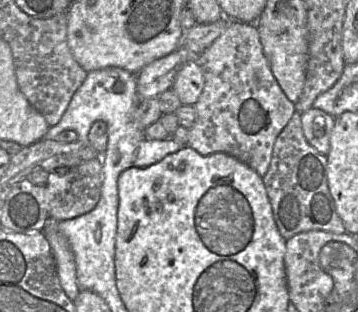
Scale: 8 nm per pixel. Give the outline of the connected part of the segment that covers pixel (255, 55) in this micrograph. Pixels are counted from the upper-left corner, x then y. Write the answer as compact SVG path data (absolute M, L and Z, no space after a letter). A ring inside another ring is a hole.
M231 21L225 31L200 54L197 62L203 71L204 88L199 99L193 105L196 109L196 118L193 126L189 129L187 146L194 149L202 156L207 156L213 153L226 153L231 155L251 167L263 177L269 168L276 138L293 116L295 112L295 104L287 98L269 67L268 60L264 55L263 47L260 42L258 29L250 23Z

